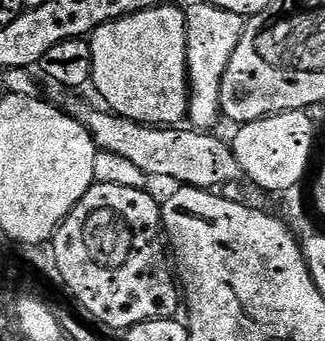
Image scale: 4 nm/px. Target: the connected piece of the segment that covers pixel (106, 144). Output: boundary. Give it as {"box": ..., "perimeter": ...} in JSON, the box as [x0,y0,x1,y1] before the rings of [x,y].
{"box":[52,88,243,191],"perimeter":[[[62,88],[57,91],[59,94],[52,98],[53,105],[57,106],[58,109],[62,110],[69,118],[75,118],[78,123],[84,127],[86,131],[92,136],[94,145],[98,147],[99,151],[104,154],[115,154],[116,156],[124,156],[124,160],[132,160],[132,164],[136,164],[136,168],[143,170],[151,179],[154,178],[171,178],[172,181],[178,182],[174,184],[181,184],[182,186],[195,186],[198,190],[208,190],[213,191],[215,188],[222,188],[218,186],[226,186],[229,182],[234,182],[237,178],[241,179],[243,177],[242,170],[236,164],[234,159],[234,151],[232,149],[231,143],[229,141],[221,142],[217,138],[217,133],[214,132],[203,132],[200,130],[195,130],[193,128],[185,128],[186,130],[178,130],[182,128],[163,128],[161,126],[143,126],[140,122],[133,122],[127,118],[122,118],[119,114],[111,112],[109,109],[103,108],[101,105],[89,106],[82,98],[77,98],[77,93],[71,92],[69,89]]]}

